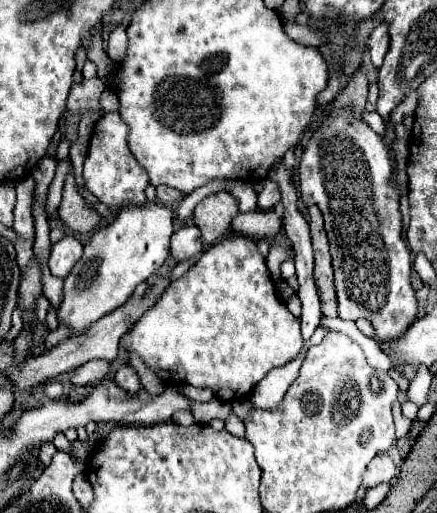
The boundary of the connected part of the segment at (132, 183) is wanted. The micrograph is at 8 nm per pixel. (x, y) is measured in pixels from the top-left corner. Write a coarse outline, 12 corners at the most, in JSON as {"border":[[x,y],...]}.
{"border":[[119,113],[95,123],[87,189],[107,207],[145,205],[145,169]]}

